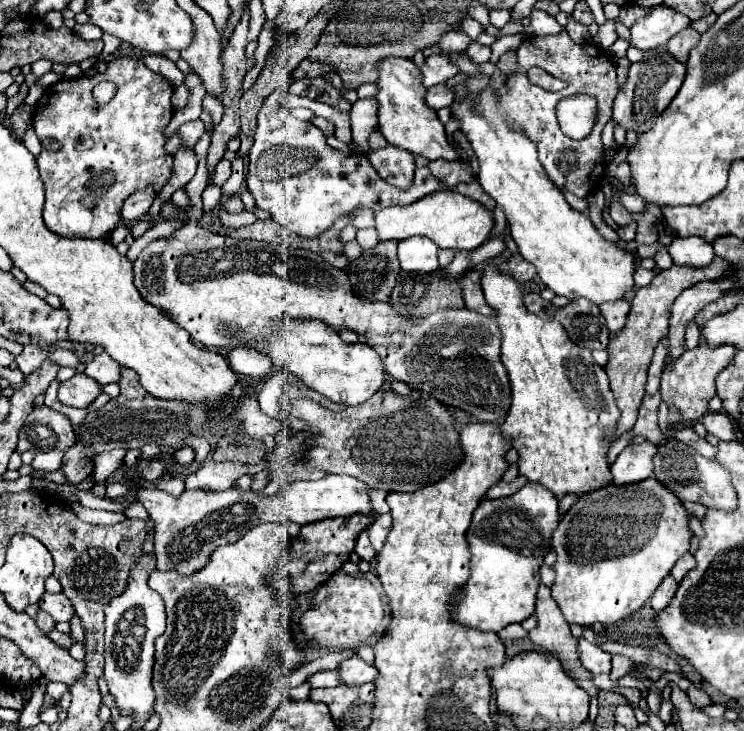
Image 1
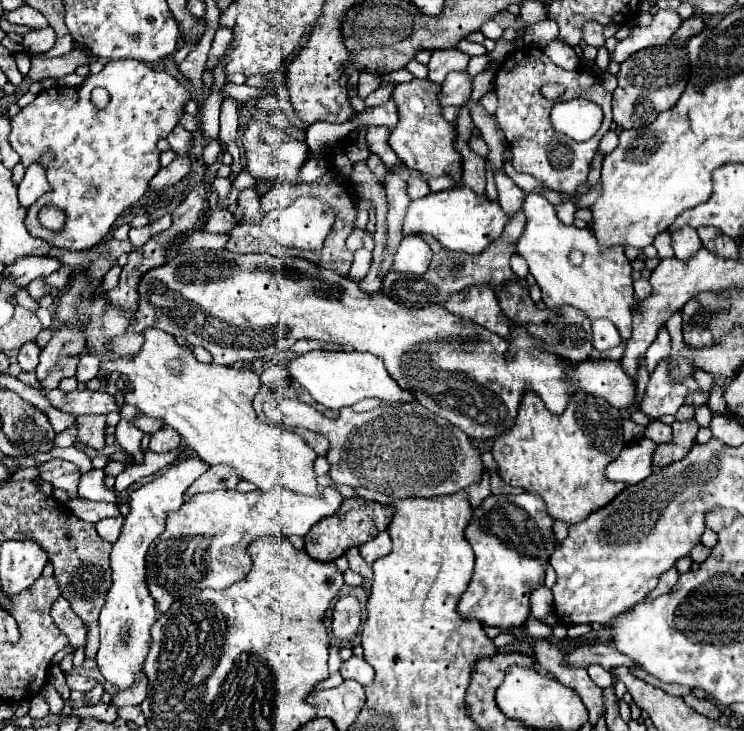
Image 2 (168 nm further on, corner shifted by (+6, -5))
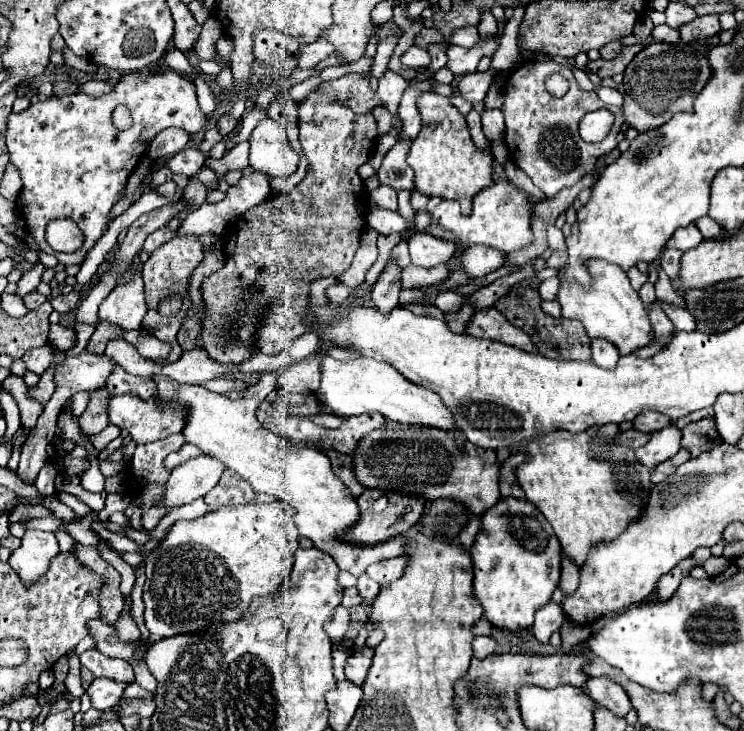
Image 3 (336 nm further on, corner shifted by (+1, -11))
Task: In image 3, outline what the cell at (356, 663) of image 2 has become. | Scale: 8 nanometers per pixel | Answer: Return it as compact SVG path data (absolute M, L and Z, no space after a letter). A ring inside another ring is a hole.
M365 649L365 653L361 653L361 655L351 655L345 663L347 679L361 687L371 669L371 661L373 661L373 649Z

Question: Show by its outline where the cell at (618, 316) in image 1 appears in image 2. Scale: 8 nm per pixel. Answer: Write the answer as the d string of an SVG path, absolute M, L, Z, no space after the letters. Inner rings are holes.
M598 319L592 323L592 345L596 351L604 353L620 343L622 343L620 333L608 319Z

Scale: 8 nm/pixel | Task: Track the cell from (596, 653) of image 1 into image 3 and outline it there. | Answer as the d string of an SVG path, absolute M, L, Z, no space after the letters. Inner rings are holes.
M591 677L585 683L585 693L597 703L603 703L603 707L615 711L617 715L627 715L627 711L631 709L631 701L623 687L619 687L609 677Z

